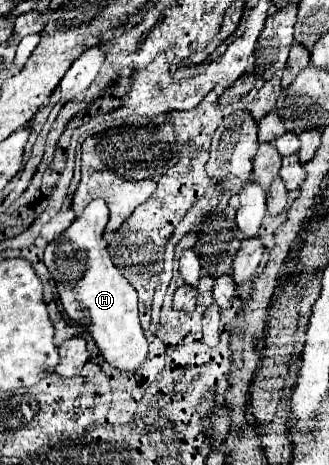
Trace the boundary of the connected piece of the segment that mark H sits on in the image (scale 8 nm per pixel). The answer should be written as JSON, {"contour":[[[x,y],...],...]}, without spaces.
{"contour":[[[93,200],[87,204],[83,214],[79,214],[61,236],[47,244],[45,266],[57,282],[67,316],[91,332],[111,366],[133,372],[147,358],[147,340],[139,324],[137,292],[113,264],[107,242],[103,240],[107,222],[109,208],[105,200]]]}

